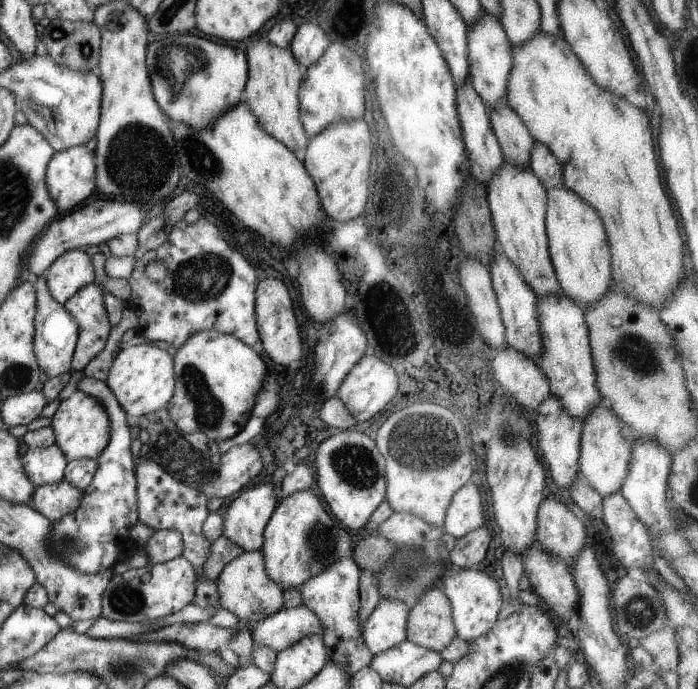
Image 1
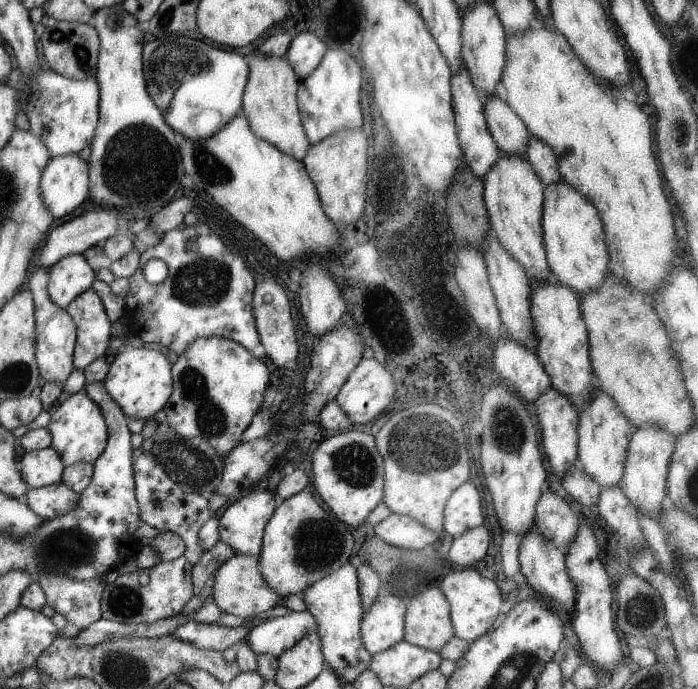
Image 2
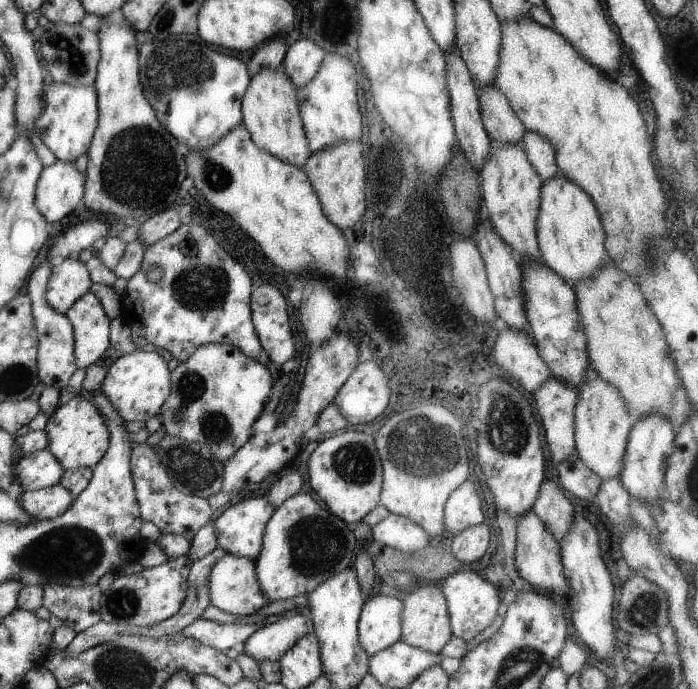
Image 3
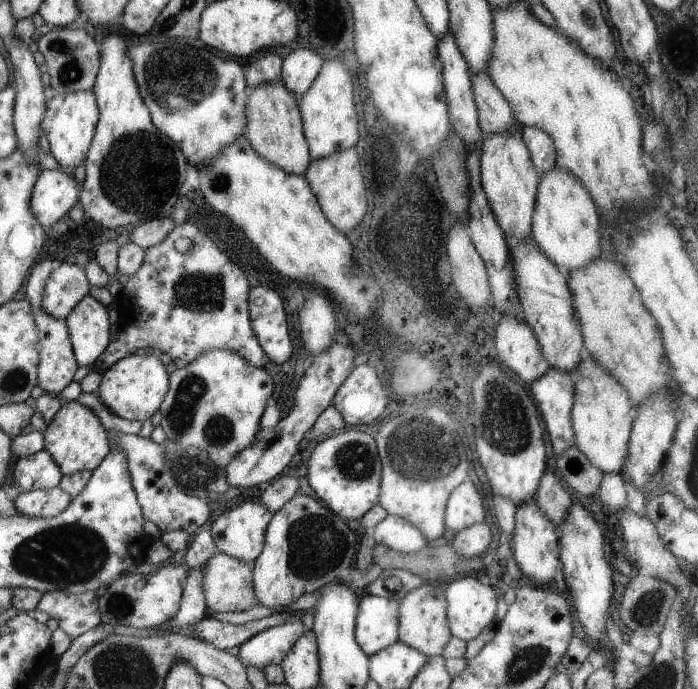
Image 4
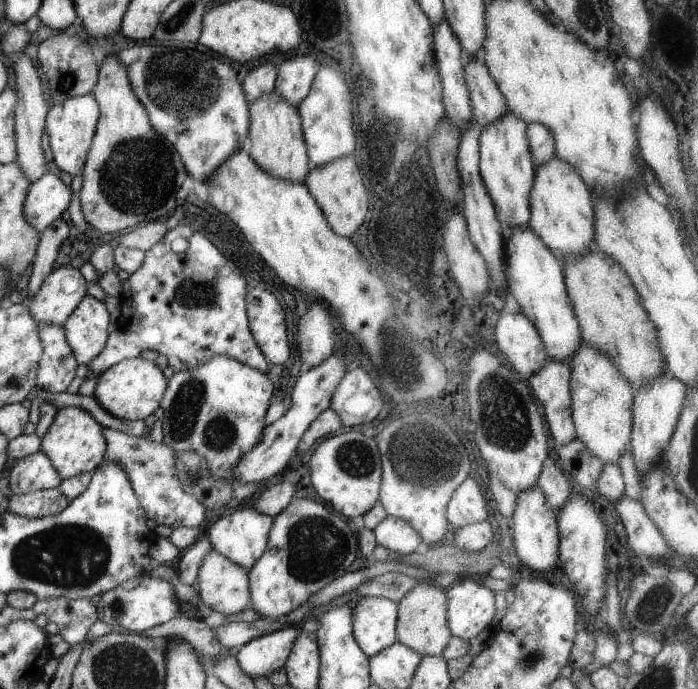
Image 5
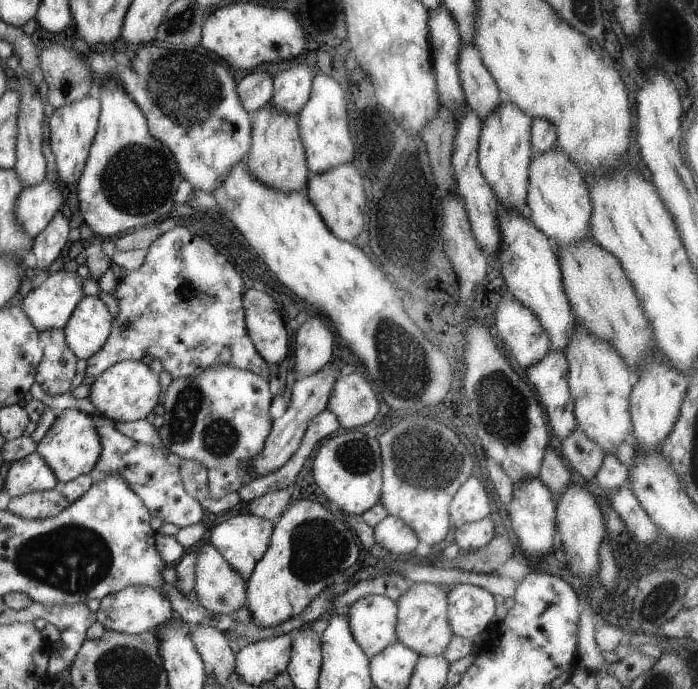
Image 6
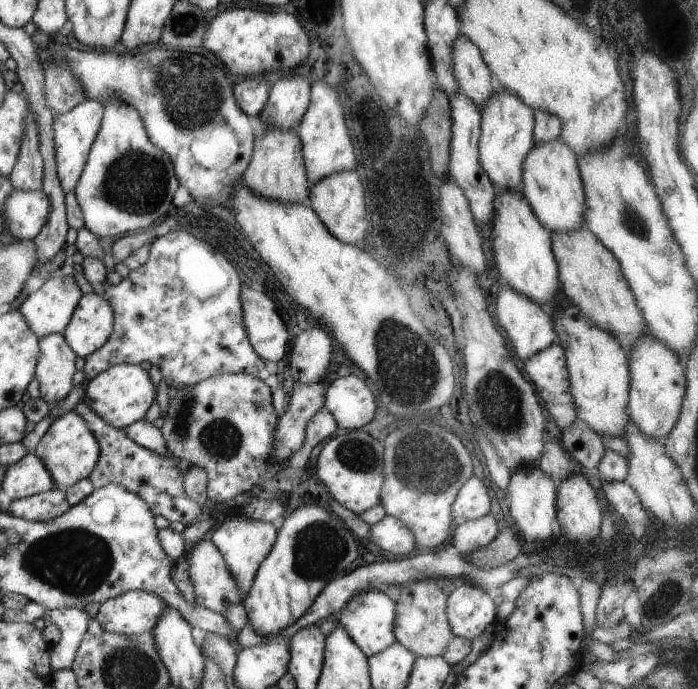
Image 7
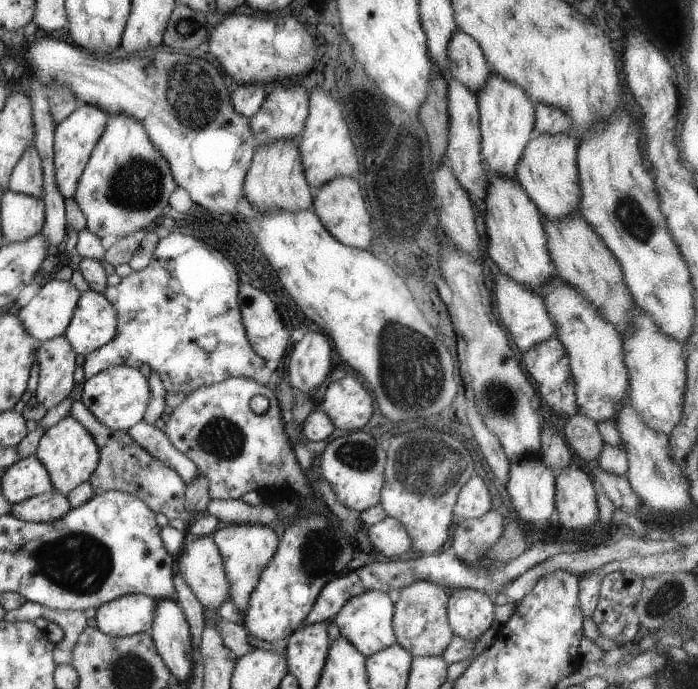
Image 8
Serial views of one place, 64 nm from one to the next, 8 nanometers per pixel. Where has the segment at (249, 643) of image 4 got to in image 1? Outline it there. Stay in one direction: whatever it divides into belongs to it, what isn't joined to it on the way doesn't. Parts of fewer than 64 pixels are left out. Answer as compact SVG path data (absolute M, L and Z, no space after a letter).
M299 604L299 606L295 606L295 608L282 607L278 612L267 616L267 618L251 630L253 643L267 646L275 653L298 642L305 636L322 635L322 633L323 626L320 624L317 616L303 604Z

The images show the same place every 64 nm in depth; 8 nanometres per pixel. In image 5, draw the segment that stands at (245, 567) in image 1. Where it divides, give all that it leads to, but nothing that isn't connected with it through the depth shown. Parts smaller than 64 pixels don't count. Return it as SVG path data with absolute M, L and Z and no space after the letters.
M211 550L199 564L195 590L204 606L224 615L249 605L248 570Z

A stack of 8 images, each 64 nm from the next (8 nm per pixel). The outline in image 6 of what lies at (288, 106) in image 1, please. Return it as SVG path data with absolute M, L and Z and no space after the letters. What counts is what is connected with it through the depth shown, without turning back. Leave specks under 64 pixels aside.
M267 101L267 104L263 104L259 110L255 110L246 165L249 174L255 180L259 180L259 182L263 182L263 184L267 184L271 188L277 188L279 192L299 192L299 190L304 190L308 181L308 172L305 149L301 138L299 138L296 116L277 110L269 101Z

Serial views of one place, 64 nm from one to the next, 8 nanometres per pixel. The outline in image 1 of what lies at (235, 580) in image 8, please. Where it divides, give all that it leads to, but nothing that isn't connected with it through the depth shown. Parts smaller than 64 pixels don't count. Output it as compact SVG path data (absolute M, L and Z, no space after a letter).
M261 482L257 486L249 485L227 506L222 516L221 534L242 551L260 550L263 529L277 504L273 483Z

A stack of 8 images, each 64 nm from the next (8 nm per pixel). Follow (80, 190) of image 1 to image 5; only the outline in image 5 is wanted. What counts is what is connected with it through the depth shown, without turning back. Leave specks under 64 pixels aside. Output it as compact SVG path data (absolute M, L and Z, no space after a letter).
M48 169L25 194L23 213L28 224L41 233L66 212L71 193L68 179L55 169Z

